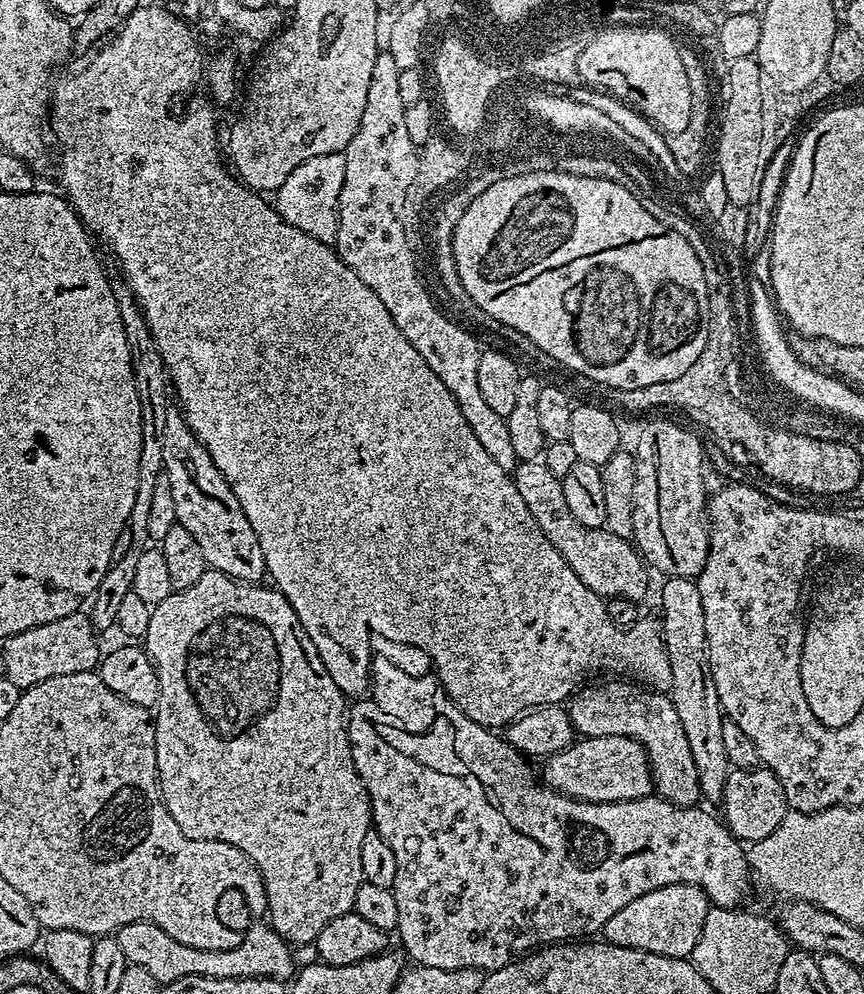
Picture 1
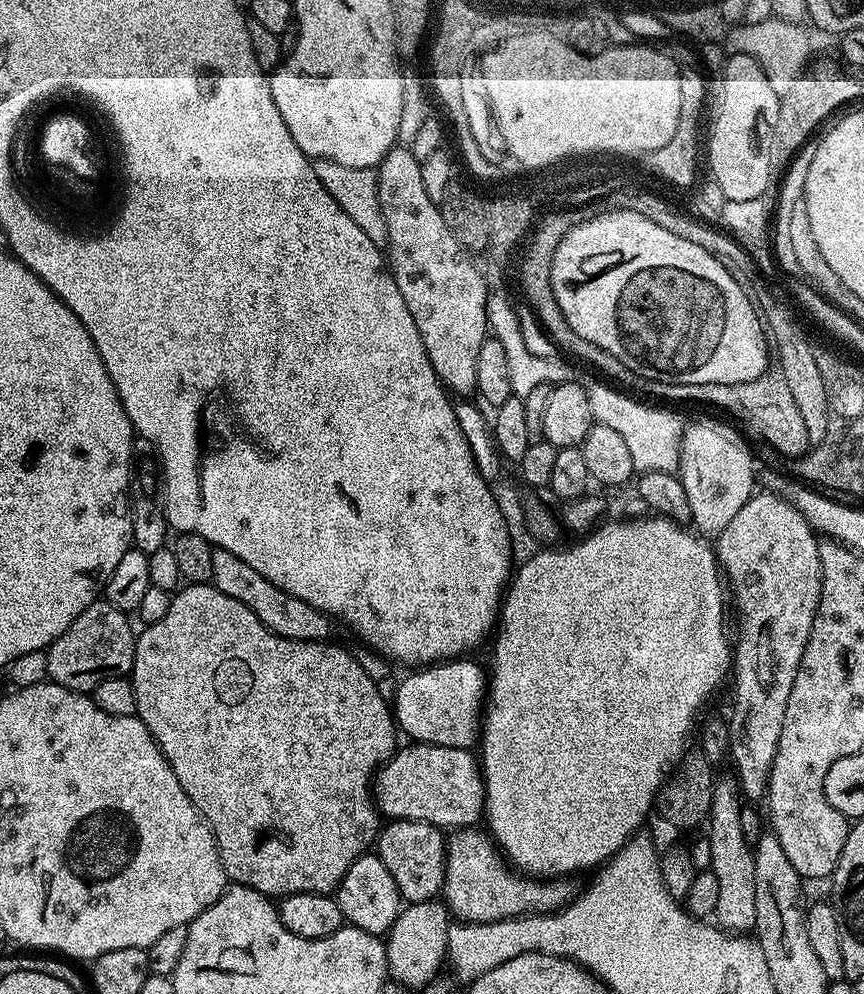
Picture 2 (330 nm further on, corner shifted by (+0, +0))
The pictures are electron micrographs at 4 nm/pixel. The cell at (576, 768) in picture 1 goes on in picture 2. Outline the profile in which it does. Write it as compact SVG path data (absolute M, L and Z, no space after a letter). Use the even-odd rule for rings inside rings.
M408 742L397 747L389 760L380 765L372 785L376 807L394 820L421 820L441 830L464 830L484 815L484 777L475 755L467 748Z

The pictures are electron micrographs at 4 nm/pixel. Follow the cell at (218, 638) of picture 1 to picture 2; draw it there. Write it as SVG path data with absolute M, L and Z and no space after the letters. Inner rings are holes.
M211 583L188 584L173 595L170 610L159 622L147 625L136 638L136 653L130 679L134 686L136 715L156 739L156 745L174 770L182 790L194 802L216 836L225 877L231 883L244 884L269 898L283 898L298 892L335 893L346 870L357 858L375 845L382 827L382 816L372 795L374 777L384 761L398 747L398 729L389 701L384 701L372 676L347 652L333 642L291 640L277 636L262 623L238 598L222 594Z

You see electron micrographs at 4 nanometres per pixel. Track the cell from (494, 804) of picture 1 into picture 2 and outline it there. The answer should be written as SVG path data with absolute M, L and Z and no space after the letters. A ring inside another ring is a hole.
M476 830L453 831L446 840L442 899L457 921L477 924L530 912L555 912L573 899L571 879L537 878L513 870L487 831L472 831Z

